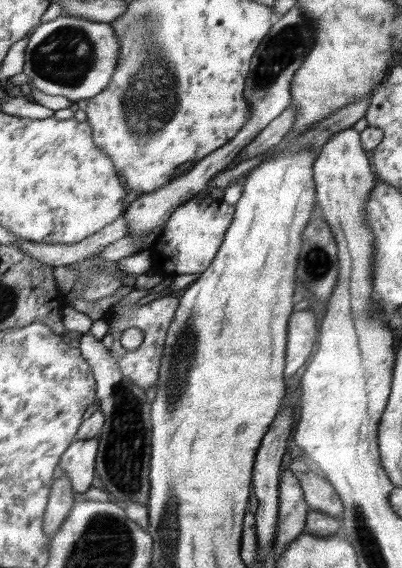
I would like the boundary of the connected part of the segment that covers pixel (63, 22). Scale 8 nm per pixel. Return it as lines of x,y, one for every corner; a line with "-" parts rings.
58,16
38,24
28,36
24,51
24,75
38,91
62,95
76,103
102,92
118,62
118,37
112,25
74,16

